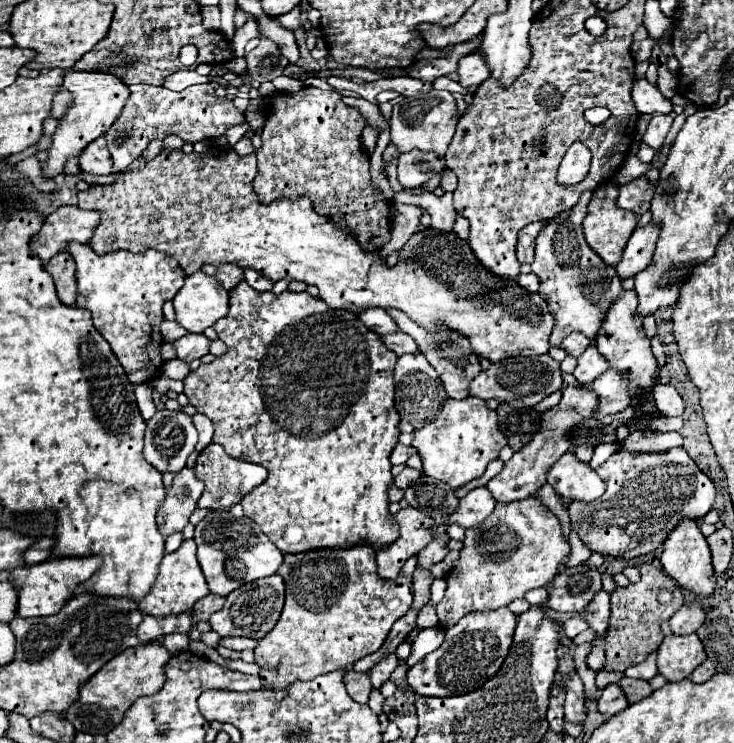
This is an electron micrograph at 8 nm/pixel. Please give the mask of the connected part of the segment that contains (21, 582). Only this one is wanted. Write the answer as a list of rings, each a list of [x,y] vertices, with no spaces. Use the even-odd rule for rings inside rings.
[[[50,558],[34,566],[20,566],[12,570],[12,582],[18,590],[16,614],[22,618],[30,616],[50,616],[64,606],[64,602],[74,594],[76,586],[86,582],[100,566],[100,558]]]

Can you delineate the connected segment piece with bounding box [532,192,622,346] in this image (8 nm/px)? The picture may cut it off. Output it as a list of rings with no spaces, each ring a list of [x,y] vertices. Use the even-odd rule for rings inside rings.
[[[584,192],[570,212],[562,212],[554,220],[550,220],[544,226],[542,234],[536,238],[536,258],[532,262],[532,272],[540,278],[538,294],[542,294],[542,298],[548,302],[548,310],[552,310],[552,316],[556,320],[550,336],[552,346],[560,346],[562,338],[570,332],[596,330],[596,318],[600,330],[606,312],[622,292],[616,270],[612,266],[606,266],[584,240],[582,220],[586,216],[590,198],[592,192]]]

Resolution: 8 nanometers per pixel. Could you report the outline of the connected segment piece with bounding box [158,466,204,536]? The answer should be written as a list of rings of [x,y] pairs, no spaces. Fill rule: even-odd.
[[[186,466],[174,476],[174,482],[158,510],[158,530],[162,536],[180,532],[188,524],[188,518],[196,510],[202,490],[204,482],[196,478],[192,468]]]

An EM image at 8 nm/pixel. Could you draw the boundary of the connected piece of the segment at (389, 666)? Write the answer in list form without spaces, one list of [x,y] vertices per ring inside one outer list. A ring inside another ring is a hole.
[[[394,654],[388,656],[388,658],[384,658],[384,660],[380,660],[380,662],[372,668],[372,672],[370,672],[372,686],[374,686],[376,690],[380,690],[380,686],[382,686],[386,680],[390,680],[390,674],[394,672],[396,666],[398,666],[398,658],[396,658]]]

